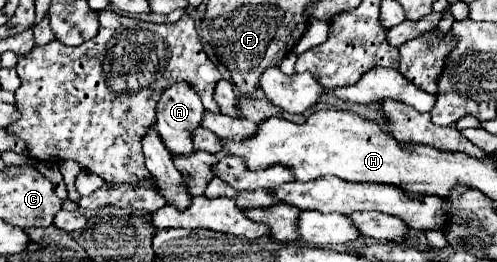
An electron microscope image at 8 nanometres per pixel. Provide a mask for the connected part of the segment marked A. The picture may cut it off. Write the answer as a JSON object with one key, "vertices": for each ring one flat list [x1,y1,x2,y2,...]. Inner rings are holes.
{"vertices":[[174,83,166,91,162,91,154,127,172,155,196,153,192,131,200,127,202,115,202,101,188,83]]}

